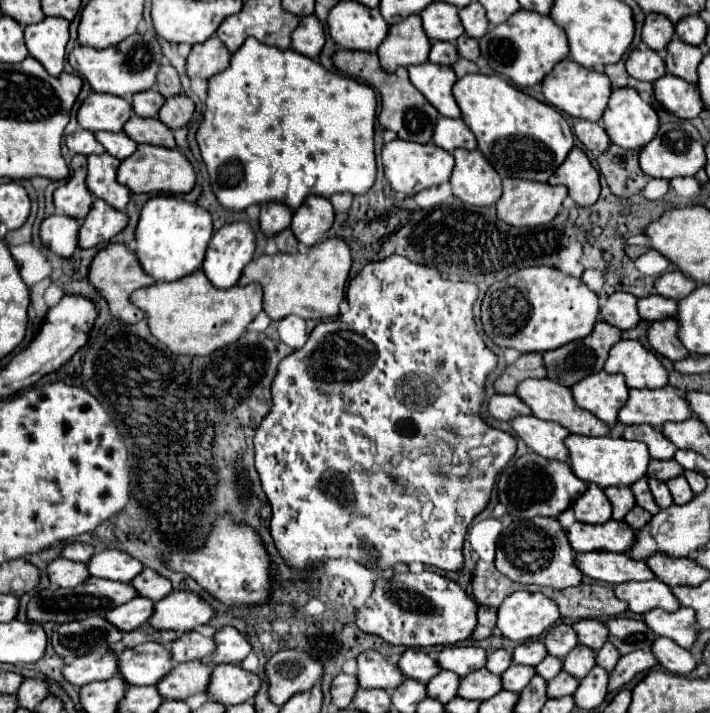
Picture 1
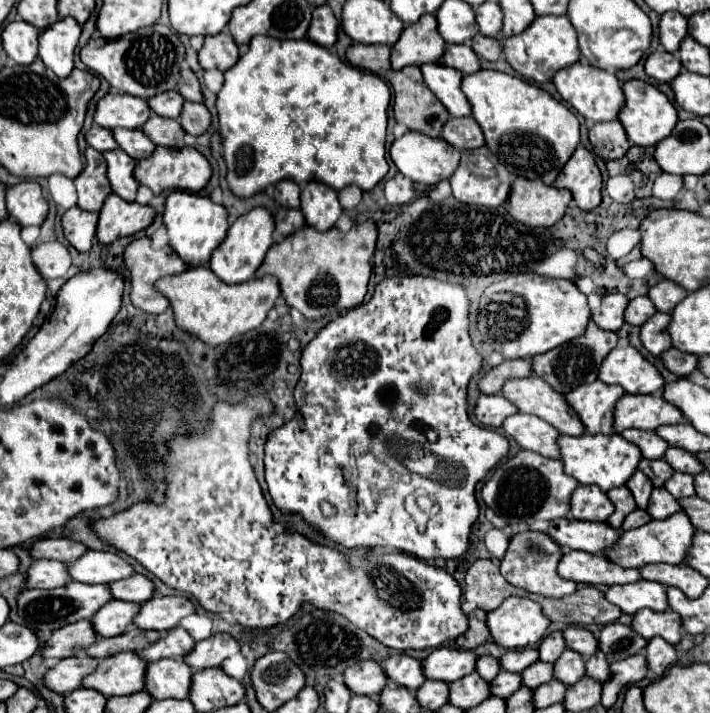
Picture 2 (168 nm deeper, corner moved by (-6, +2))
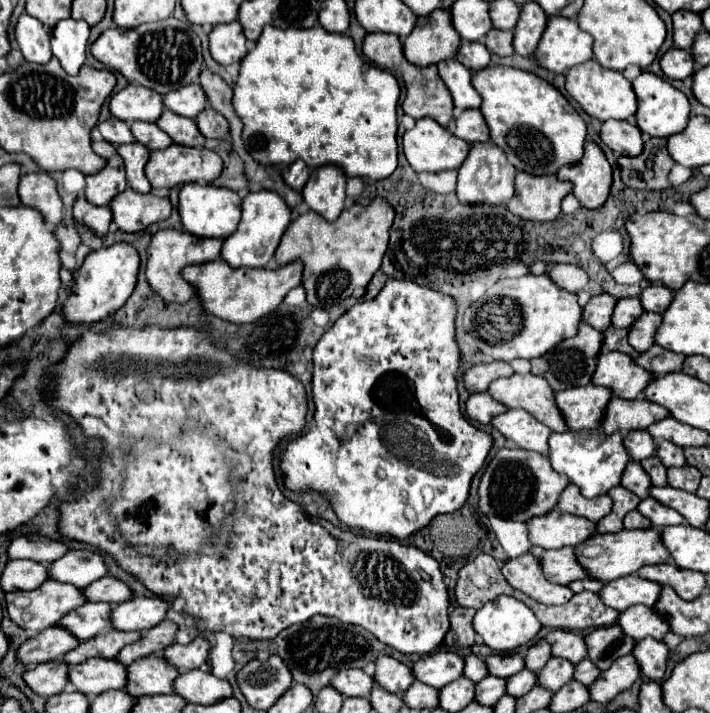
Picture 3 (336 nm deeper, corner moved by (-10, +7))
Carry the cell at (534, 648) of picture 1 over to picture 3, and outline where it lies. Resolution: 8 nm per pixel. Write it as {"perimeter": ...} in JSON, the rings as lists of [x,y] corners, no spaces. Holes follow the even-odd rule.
{"perimeter":[[[494,654],[494,656],[484,658],[484,662],[488,668],[488,674],[500,676],[500,678],[510,678],[512,674],[516,674],[524,668],[522,654],[506,654],[506,656]]]}

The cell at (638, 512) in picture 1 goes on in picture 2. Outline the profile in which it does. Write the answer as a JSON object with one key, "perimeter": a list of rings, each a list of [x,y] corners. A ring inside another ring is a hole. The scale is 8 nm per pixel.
{"perimeter":[[[636,509],[636,511],[632,511],[632,513],[624,519],[622,529],[624,529],[624,531],[630,531],[630,529],[636,529],[636,527],[646,525],[648,521],[652,521],[652,517],[648,517],[646,509],[644,509],[644,511],[642,511],[642,509]]]}

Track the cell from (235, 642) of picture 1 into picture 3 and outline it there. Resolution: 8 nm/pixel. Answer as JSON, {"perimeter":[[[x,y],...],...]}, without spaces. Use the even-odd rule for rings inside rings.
{"perimeter":[[[196,636],[188,646],[172,644],[170,648],[166,648],[162,652],[162,658],[170,666],[178,668],[178,672],[188,672],[188,670],[194,670],[194,668],[200,668],[202,664],[206,664],[208,650],[210,650],[208,640],[204,640],[202,636]]]}

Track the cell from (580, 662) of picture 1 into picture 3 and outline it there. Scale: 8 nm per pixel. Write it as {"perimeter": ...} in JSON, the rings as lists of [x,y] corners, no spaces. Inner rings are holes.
{"perimeter":[[[550,658],[546,662],[546,666],[538,672],[538,686],[556,692],[562,684],[572,680],[572,664],[568,660],[560,660],[560,658]]]}

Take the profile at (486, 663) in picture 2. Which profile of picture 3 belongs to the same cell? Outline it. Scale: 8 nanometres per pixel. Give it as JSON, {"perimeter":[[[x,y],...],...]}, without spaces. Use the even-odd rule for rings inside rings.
{"perimeter":[[[470,654],[470,656],[464,658],[464,672],[462,672],[462,676],[468,678],[468,680],[472,680],[472,682],[476,684],[476,682],[480,682],[484,676],[488,676],[486,664],[484,664],[478,656]]]}

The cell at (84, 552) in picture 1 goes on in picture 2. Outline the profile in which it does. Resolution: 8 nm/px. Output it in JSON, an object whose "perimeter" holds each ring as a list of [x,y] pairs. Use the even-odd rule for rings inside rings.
{"perimeter":[[[40,539],[32,547],[34,559],[56,559],[62,563],[72,563],[88,551],[86,545],[72,539]]]}

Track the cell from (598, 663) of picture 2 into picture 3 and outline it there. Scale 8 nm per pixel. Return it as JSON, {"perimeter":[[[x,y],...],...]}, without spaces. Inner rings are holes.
{"perimeter":[[[586,658],[574,666],[574,680],[578,680],[580,684],[590,686],[598,678],[598,674],[600,674],[600,670]]]}

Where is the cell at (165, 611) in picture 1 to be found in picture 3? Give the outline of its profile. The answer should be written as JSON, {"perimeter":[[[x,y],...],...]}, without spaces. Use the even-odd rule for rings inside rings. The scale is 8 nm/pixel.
{"perimeter":[[[138,596],[138,598],[126,600],[124,604],[112,606],[110,622],[112,622],[112,628],[122,632],[130,632],[130,630],[142,632],[160,624],[166,616],[166,610],[168,610],[168,604],[162,598]]]}

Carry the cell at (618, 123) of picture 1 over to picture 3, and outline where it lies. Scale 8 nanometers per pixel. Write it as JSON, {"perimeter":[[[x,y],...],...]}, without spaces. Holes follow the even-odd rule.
{"perimeter":[[[642,72],[632,82],[632,86],[634,86],[634,92],[638,96],[636,124],[644,134],[658,136],[658,138],[668,138],[668,136],[678,134],[680,130],[686,128],[688,118],[690,118],[690,102],[678,88],[674,88],[670,82],[666,82],[664,78],[656,76],[652,72]]]}

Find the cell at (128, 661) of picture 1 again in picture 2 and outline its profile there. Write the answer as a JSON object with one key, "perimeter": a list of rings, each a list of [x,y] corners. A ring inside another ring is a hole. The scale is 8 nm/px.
{"perimeter":[[[124,651],[104,659],[82,685],[98,689],[108,697],[132,695],[144,689],[144,669],[148,669],[148,661],[144,661],[138,653]]]}

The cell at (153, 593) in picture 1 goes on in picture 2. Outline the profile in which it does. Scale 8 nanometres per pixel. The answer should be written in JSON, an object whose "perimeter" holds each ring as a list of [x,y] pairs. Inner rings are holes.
{"perimeter":[[[134,573],[128,579],[114,581],[110,587],[112,587],[112,595],[120,601],[144,603],[154,595],[154,583],[146,575],[140,575],[140,573]]]}

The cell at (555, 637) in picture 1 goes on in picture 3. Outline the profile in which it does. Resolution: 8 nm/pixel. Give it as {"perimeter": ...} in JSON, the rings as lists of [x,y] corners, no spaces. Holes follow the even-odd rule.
{"perimeter":[[[538,640],[534,646],[530,646],[526,650],[524,656],[524,668],[530,672],[540,672],[540,668],[544,668],[544,664],[550,658],[550,646],[546,644],[546,640]]]}

